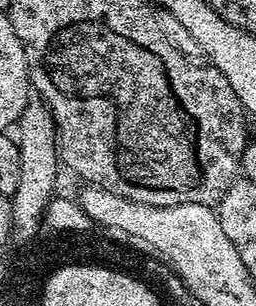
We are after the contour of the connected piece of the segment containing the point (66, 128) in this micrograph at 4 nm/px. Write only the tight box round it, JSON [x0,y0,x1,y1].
[49,89,122,187]

